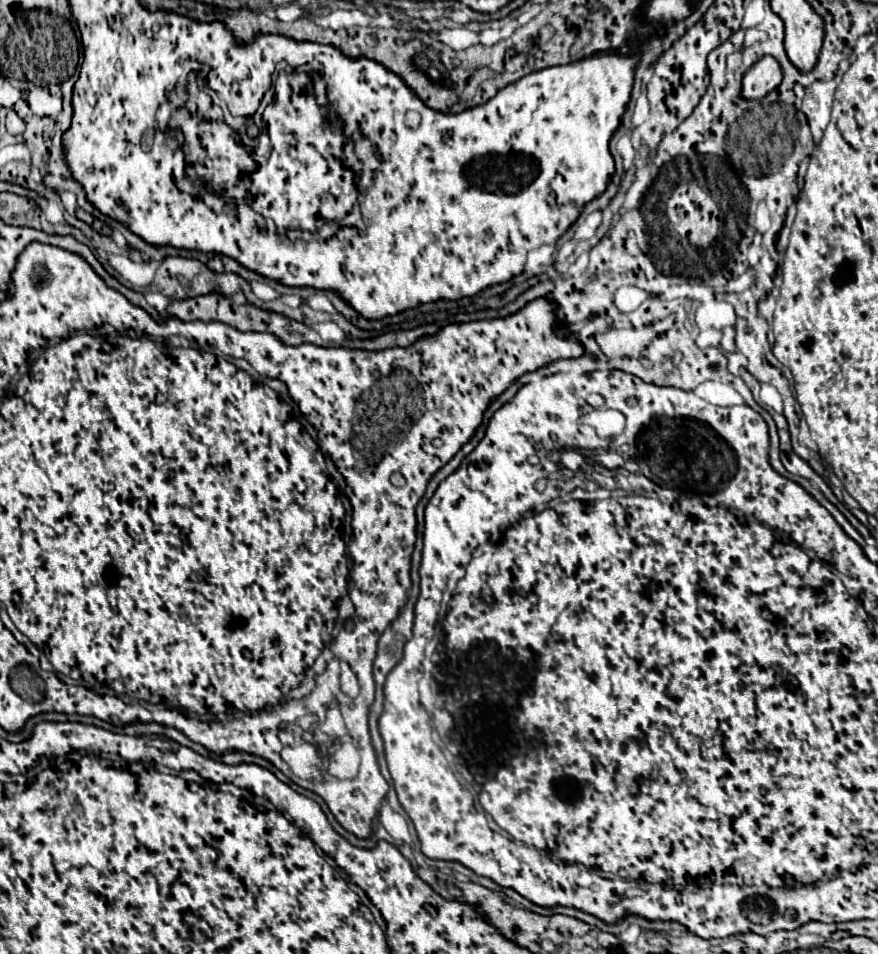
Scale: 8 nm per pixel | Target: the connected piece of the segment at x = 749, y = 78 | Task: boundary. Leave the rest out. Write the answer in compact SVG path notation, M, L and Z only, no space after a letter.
M772 56L760 58L742 80L742 96L750 100L760 100L772 92L782 82L782 68Z

